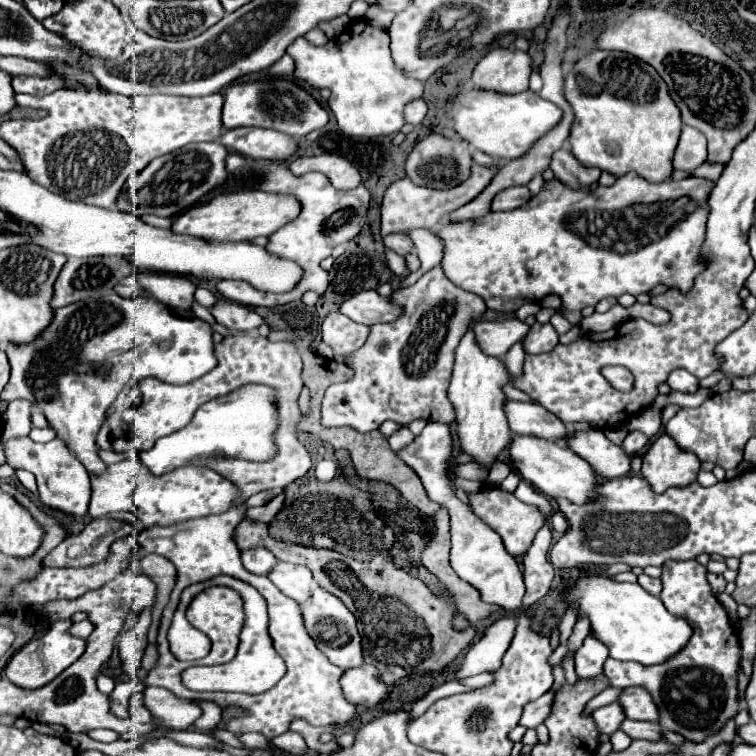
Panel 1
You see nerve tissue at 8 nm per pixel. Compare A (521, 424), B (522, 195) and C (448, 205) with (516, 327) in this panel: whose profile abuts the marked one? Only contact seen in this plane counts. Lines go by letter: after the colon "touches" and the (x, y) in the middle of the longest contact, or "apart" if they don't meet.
A: apart
B: apart
C: apart

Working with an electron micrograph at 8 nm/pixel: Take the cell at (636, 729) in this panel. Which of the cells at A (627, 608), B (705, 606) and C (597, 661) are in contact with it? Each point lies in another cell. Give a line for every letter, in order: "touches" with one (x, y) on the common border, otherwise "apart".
A: apart
B: touches (662, 726)
C: apart

